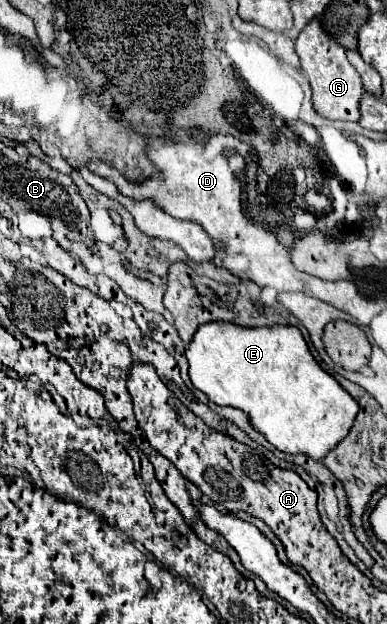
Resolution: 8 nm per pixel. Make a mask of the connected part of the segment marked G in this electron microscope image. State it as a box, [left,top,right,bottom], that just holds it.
[295,18,363,120]

